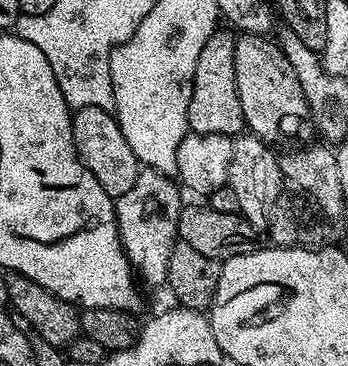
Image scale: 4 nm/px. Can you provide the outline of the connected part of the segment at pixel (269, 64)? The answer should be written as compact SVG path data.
M241 32L236 38L234 47L234 79L238 83L238 95L242 99L242 115L245 126L261 141L276 143L283 133L296 133L300 129L300 120L309 116L306 95L302 93L302 83L298 83L298 75L294 67L290 67L290 59L280 50L279 44L267 36Z

